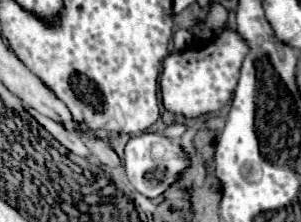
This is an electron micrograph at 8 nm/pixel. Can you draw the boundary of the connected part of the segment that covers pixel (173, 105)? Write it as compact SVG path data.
M223 31L211 43L191 43L183 53L173 53L163 59L161 95L165 109L175 115L199 117L221 109L233 95L239 79L239 67L247 55L247 43L233 31Z

